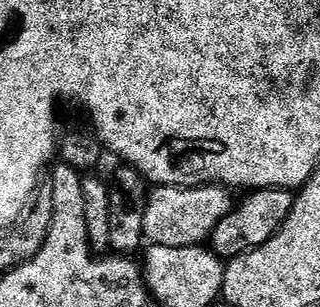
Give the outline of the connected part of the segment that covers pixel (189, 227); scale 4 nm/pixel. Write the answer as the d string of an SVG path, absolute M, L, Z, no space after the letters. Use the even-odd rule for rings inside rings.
M220 184L207 186L153 186L147 200L147 212L143 216L143 228L145 229L146 243L167 248L187 248L188 246L200 246L208 243L209 238L215 232L219 220L231 213L235 205L230 191Z

